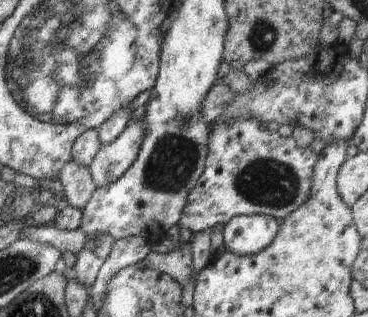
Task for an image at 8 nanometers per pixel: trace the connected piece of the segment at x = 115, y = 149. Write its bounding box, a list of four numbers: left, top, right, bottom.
[88,119,147,188]

